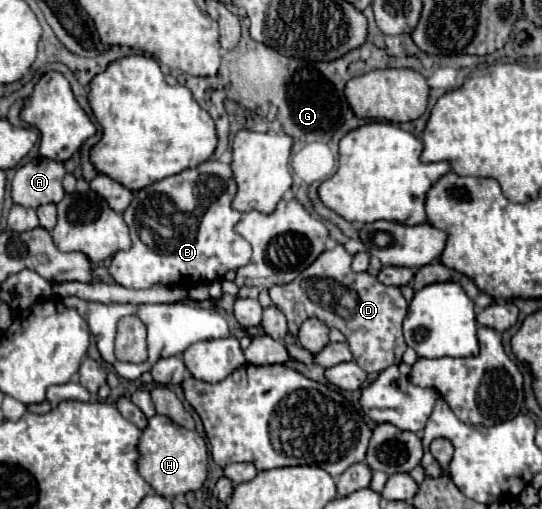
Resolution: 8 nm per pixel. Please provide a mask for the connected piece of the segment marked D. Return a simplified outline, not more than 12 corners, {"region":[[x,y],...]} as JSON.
{"region":[[327,249],[269,297],[291,335],[317,317],[365,373],[399,365],[407,301]]}

